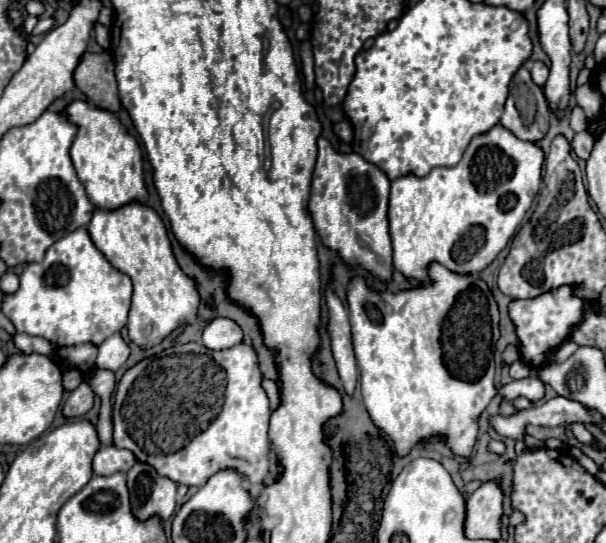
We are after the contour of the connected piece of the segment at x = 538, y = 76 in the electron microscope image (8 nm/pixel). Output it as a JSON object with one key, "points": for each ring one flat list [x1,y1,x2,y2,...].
{"points":[[533,63,533,67,531,67,531,77,533,77,533,81,535,81,539,87,543,87,545,81,547,81,547,77,549,77,549,69,547,69,543,63]]}

